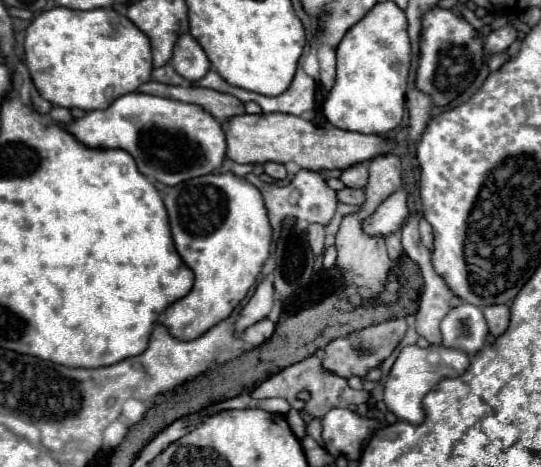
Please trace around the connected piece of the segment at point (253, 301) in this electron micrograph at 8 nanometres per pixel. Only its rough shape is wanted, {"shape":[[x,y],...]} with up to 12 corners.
{"shape":[[262,280],[236,320],[240,336],[264,320],[274,304],[270,280]]}

